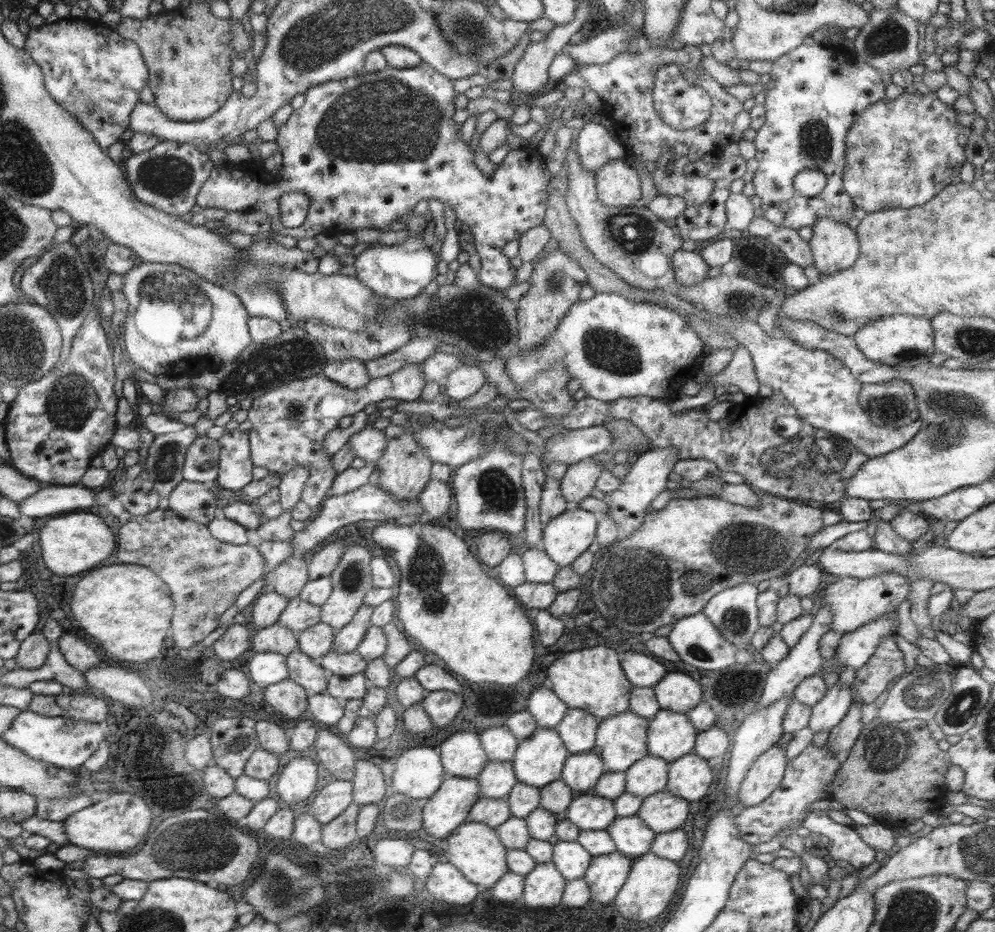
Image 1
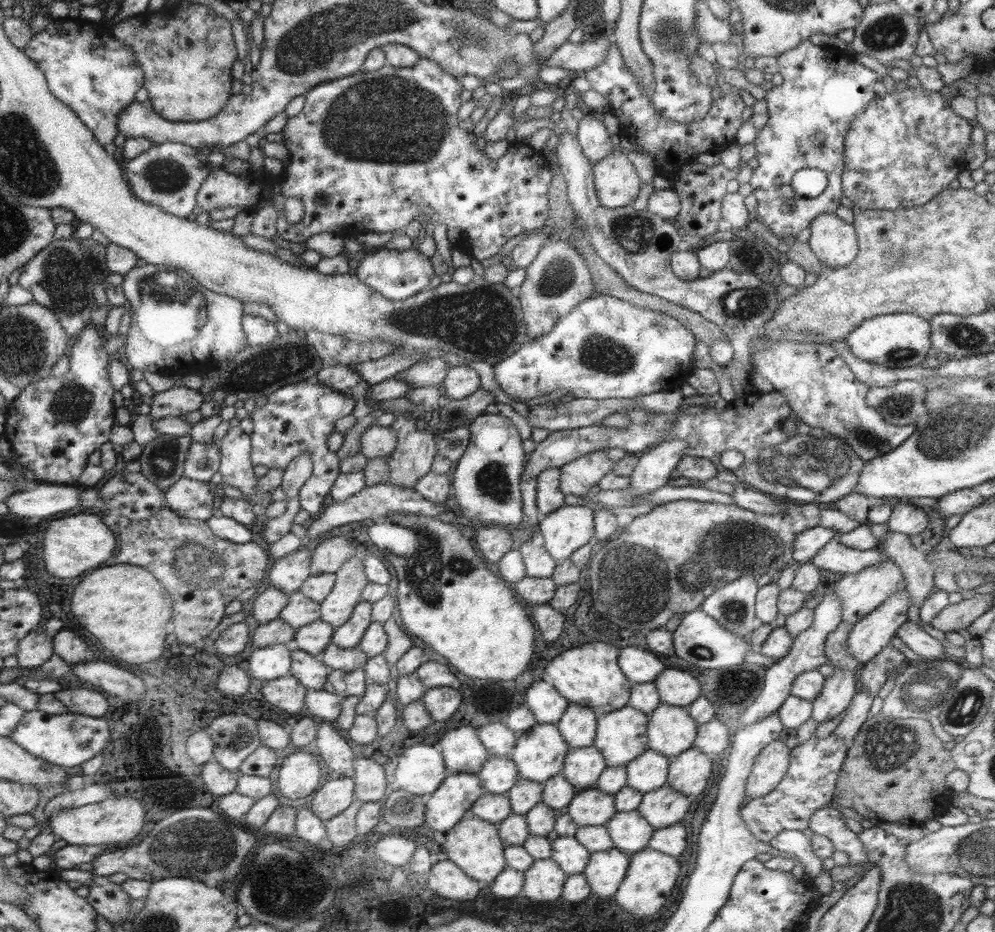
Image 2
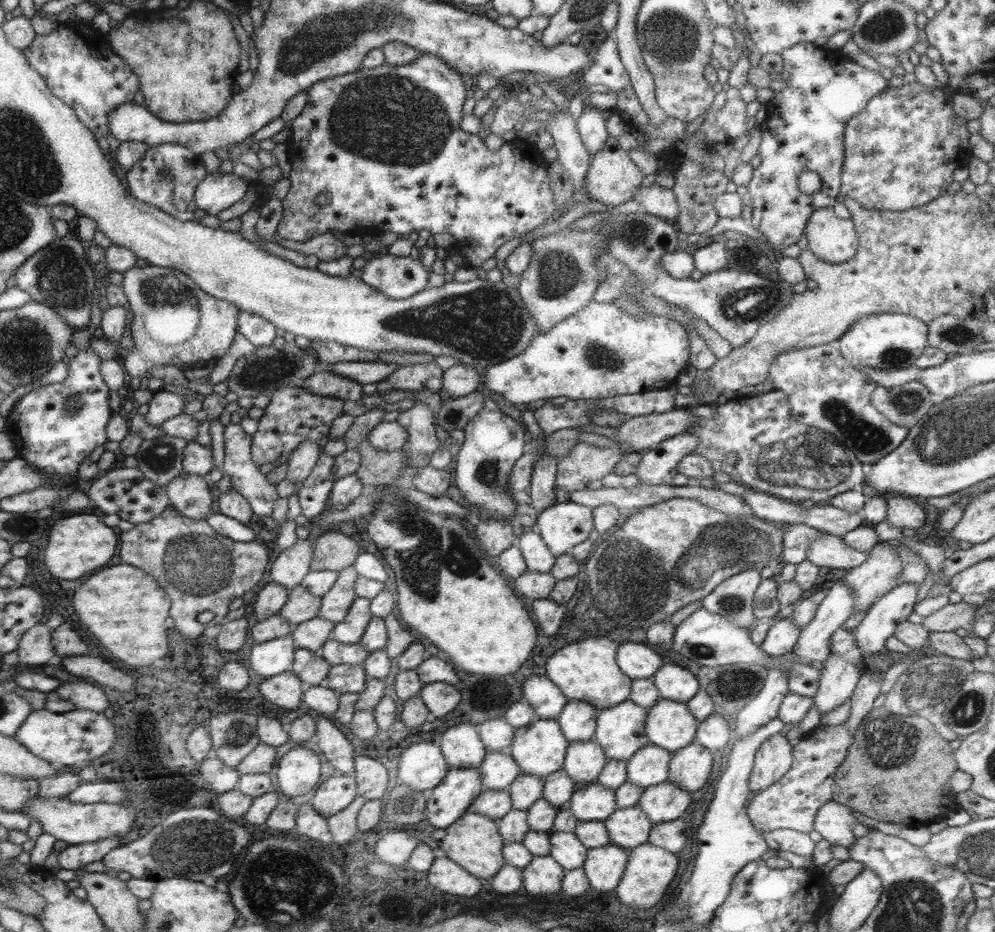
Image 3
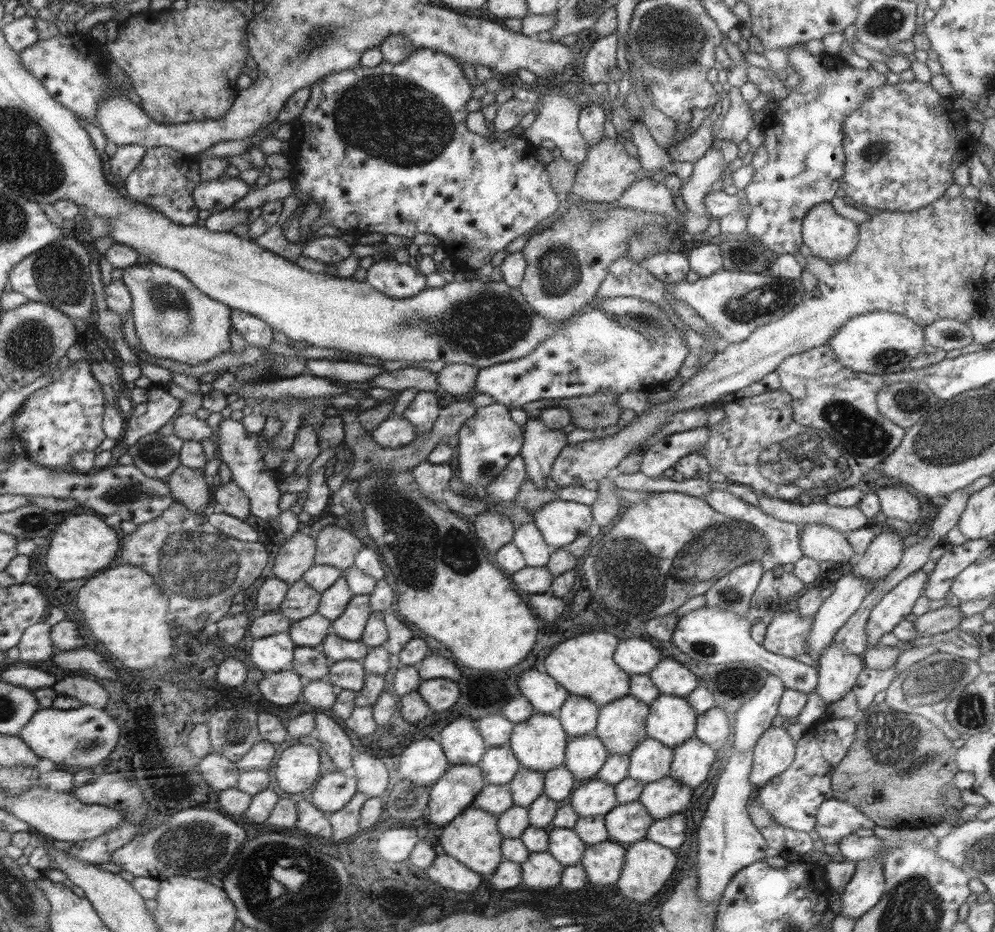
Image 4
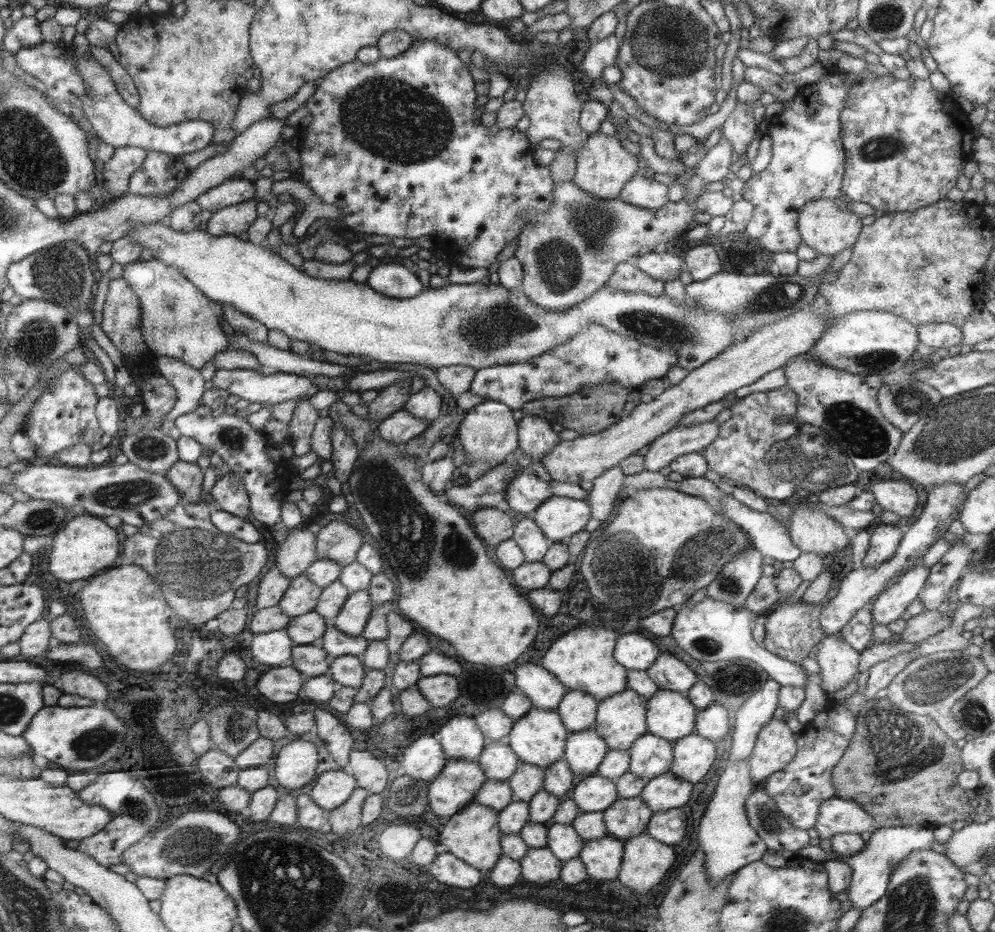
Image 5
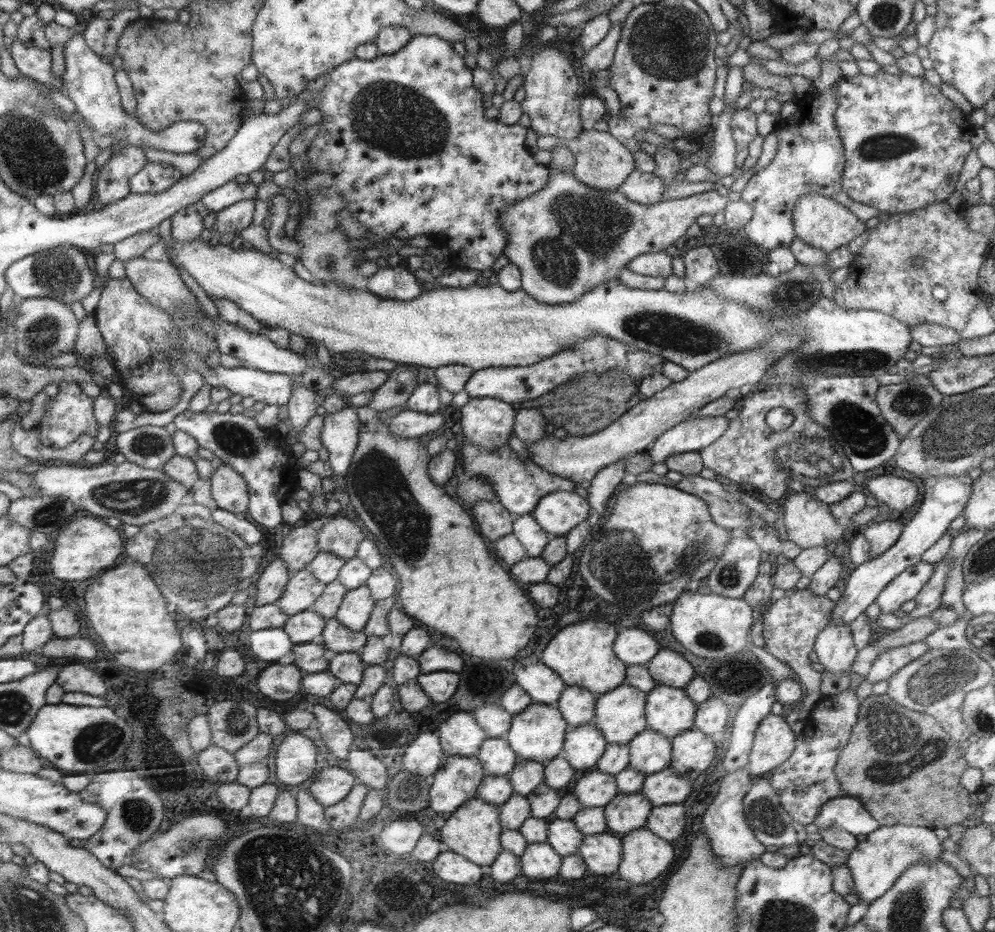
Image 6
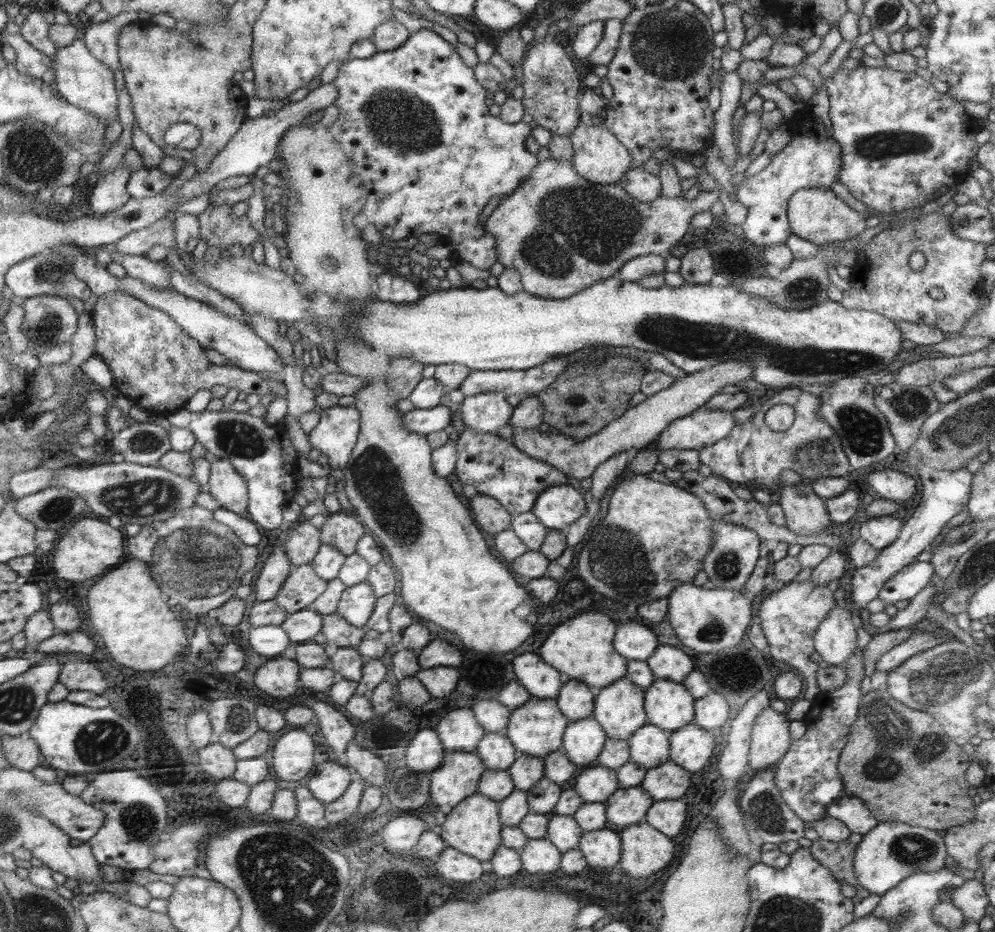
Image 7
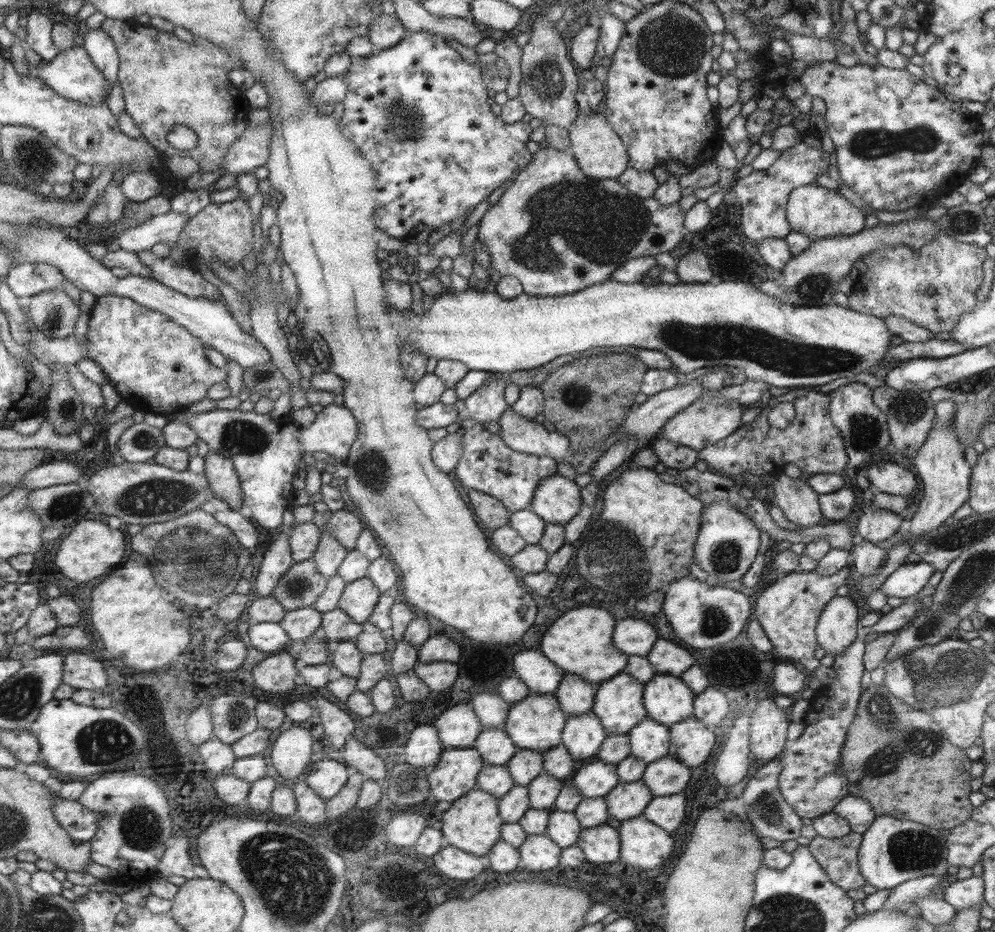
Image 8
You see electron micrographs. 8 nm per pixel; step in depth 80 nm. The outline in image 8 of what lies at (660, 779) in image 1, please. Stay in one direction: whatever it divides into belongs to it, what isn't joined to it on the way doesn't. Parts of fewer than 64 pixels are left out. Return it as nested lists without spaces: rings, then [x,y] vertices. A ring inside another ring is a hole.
[[[645,717],[628,732],[630,754],[643,759],[646,764],[668,754],[669,729],[664,724]]]

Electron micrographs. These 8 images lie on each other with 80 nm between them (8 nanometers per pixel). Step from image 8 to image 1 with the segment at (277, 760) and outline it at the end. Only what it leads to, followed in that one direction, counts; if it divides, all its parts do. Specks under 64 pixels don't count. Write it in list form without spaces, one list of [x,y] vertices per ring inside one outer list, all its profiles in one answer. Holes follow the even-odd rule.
[[[287,756],[282,759],[282,770],[280,771],[274,788],[276,794],[283,802],[300,802],[307,798],[317,784],[317,762],[305,756]]]

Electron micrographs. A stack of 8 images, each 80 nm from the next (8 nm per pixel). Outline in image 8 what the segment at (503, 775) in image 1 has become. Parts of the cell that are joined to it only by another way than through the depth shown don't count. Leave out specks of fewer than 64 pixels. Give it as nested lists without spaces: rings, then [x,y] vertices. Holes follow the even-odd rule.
[[[483,728],[472,747],[487,765],[505,765],[517,749],[503,728]]]

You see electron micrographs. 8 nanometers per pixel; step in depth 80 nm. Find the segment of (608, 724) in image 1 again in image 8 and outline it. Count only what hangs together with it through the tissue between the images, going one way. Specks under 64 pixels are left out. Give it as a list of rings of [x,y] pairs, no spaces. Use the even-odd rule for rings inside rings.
[[[626,672],[599,681],[590,710],[607,733],[628,733],[646,717],[642,701],[644,684]]]

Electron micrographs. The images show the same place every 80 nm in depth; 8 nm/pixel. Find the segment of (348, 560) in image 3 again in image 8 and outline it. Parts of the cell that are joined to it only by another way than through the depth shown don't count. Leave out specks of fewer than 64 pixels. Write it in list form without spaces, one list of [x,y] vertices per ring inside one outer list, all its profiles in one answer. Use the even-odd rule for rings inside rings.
[[[341,509],[331,513],[325,528],[342,547],[350,551],[355,548],[356,538],[364,526],[359,516]]]

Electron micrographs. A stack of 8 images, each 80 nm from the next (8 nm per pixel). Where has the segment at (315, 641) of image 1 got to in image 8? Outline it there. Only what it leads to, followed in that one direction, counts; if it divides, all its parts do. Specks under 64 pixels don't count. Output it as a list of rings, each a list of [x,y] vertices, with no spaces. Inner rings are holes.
[[[312,605],[288,610],[278,622],[290,640],[305,640],[312,637],[314,630],[320,626],[321,613]]]

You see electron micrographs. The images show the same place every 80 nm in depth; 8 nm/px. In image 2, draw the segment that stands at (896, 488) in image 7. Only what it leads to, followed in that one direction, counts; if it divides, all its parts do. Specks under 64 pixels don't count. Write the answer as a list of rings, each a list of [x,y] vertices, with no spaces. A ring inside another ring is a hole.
[[[905,501],[893,504],[891,514],[886,522],[888,530],[902,532],[907,536],[919,534],[927,526],[927,517],[923,508],[909,505]]]

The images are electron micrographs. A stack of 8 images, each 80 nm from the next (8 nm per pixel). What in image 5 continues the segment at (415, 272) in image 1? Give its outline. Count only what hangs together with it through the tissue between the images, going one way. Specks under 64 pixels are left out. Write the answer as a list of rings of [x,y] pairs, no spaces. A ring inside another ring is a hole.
[[[392,262],[371,268],[365,283],[379,294],[397,299],[409,299],[422,291],[417,275]]]

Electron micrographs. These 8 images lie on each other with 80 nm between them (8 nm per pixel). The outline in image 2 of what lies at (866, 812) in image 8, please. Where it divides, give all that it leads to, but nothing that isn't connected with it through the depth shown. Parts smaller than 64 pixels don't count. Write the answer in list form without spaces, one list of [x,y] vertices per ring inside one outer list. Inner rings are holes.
[[[825,805],[818,808],[811,815],[807,828],[815,835],[829,839],[833,850],[846,853],[848,864],[868,864],[867,853],[863,851],[857,834],[846,828],[843,816],[834,807]]]

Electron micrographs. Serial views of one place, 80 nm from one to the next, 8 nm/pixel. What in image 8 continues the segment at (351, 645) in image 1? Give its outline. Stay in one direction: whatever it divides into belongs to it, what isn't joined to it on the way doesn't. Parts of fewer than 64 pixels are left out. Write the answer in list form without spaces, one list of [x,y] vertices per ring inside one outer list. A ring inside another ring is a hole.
[[[365,576],[346,583],[337,607],[343,609],[351,620],[362,623],[368,620],[374,606],[377,604],[380,592],[373,581]]]

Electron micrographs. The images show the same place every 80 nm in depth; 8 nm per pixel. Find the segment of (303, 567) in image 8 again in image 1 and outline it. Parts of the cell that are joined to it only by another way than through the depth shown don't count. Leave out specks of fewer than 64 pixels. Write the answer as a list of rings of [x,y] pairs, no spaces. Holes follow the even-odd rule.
[[[299,595],[290,598],[279,614],[277,623],[297,632],[320,621],[320,606],[303,600]]]

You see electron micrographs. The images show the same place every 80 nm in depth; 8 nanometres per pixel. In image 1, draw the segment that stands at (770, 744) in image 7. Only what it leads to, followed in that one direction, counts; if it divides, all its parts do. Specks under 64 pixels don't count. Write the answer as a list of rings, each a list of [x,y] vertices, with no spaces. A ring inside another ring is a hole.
[[[772,744],[748,768],[736,796],[737,803],[746,807],[765,800],[779,786],[786,768],[785,750]]]

